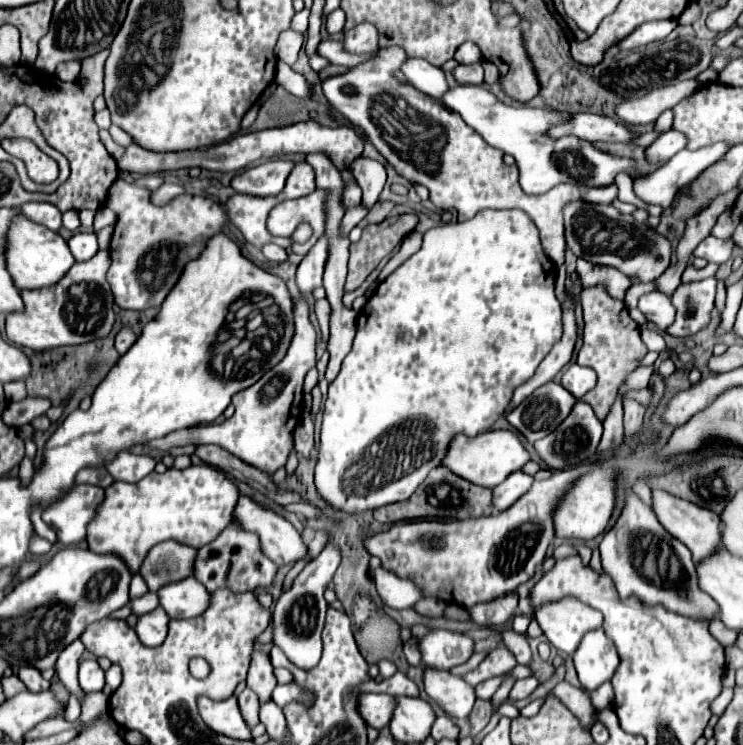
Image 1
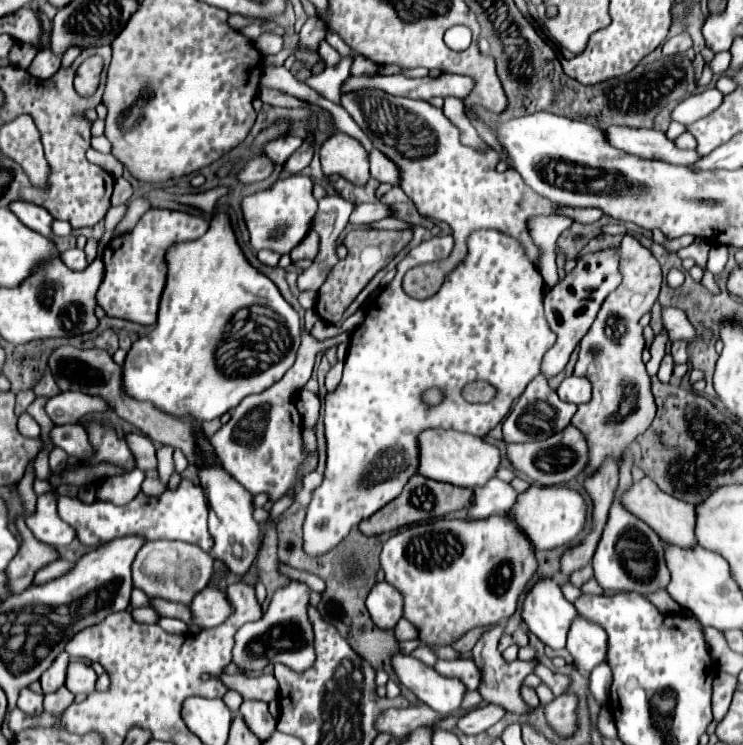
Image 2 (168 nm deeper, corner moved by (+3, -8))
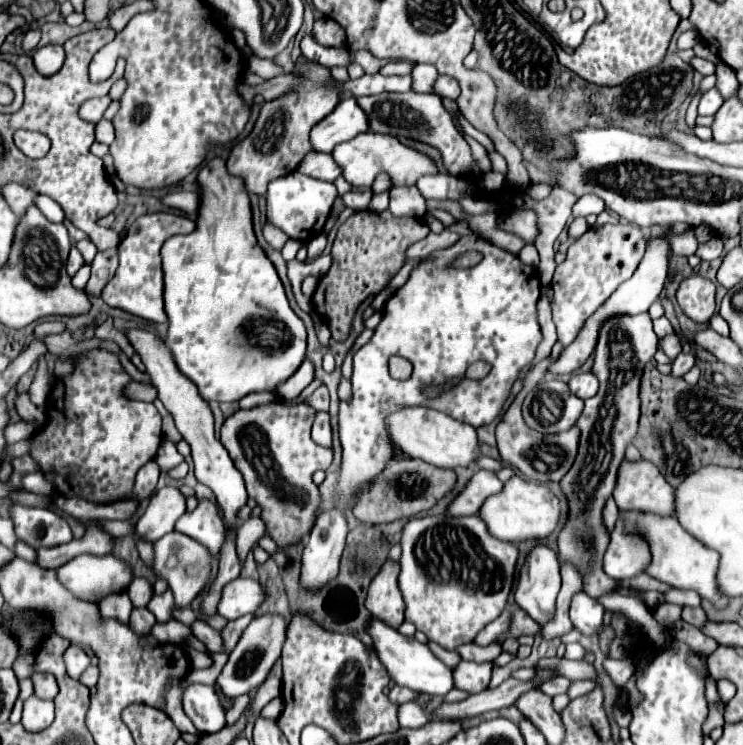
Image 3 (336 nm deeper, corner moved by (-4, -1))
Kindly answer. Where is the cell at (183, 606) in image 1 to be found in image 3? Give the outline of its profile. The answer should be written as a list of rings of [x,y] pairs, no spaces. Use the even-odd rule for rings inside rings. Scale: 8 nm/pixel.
[[[237,577],[223,589],[217,609],[219,609],[219,615],[233,621],[243,615],[257,613],[257,609],[265,603],[265,599],[267,599],[265,587],[259,581]]]

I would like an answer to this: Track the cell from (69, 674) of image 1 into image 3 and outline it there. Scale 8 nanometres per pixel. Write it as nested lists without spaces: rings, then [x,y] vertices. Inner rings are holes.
[[[33,673],[31,681],[33,681],[33,687],[35,687],[35,695],[39,699],[53,699],[57,695],[57,681],[55,681],[53,675]]]

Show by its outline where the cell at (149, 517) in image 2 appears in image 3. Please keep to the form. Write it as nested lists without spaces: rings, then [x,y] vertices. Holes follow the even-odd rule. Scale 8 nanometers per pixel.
[[[201,501],[195,511],[185,513],[177,521],[175,529],[179,533],[193,537],[195,541],[201,541],[201,545],[205,545],[209,551],[213,551],[215,557],[221,551],[221,541],[225,541],[223,521],[217,513],[217,507],[209,501]]]

